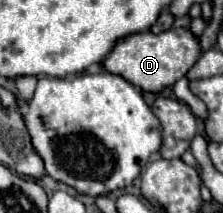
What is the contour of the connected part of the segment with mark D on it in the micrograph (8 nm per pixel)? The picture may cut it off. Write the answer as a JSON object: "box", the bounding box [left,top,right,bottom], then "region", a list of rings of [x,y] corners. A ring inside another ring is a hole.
{"box":[104,28,202,94],"region":[[[172,28],[162,34],[138,32],[128,38],[122,38],[114,50],[106,56],[104,66],[108,72],[122,76],[134,86],[140,86],[146,92],[158,94],[164,86],[172,86],[180,80],[202,56],[198,38],[190,32],[190,28]]]}

